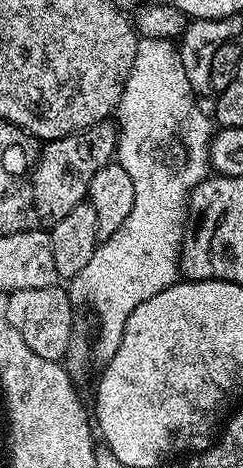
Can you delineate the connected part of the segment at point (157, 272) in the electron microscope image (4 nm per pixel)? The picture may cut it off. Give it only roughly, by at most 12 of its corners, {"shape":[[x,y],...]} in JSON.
{"shape":[[141,38],[115,154],[134,209],[74,280],[99,361],[177,282],[214,123],[171,39]]}

